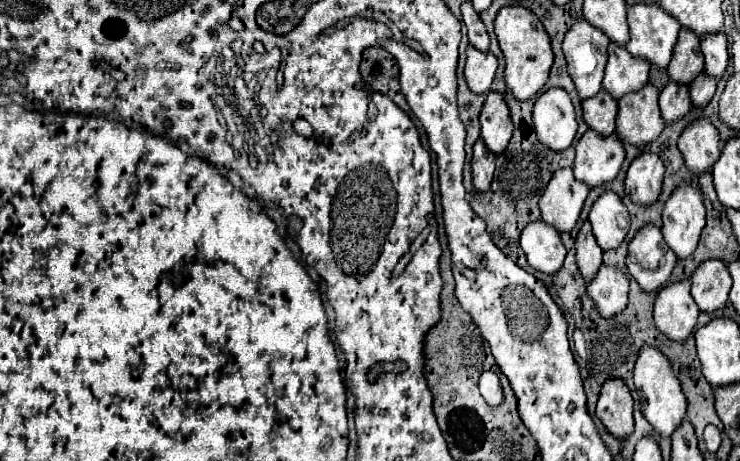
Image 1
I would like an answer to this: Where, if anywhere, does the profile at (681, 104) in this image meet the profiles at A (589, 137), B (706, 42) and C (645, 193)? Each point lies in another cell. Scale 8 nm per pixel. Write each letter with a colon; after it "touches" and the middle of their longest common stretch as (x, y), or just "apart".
A: apart
B: apart
C: apart

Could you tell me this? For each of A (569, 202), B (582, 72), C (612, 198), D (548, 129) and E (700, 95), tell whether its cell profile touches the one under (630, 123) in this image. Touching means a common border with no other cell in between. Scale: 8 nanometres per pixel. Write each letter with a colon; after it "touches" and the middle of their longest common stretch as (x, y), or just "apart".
A: apart
B: apart
C: apart
D: apart
E: apart

